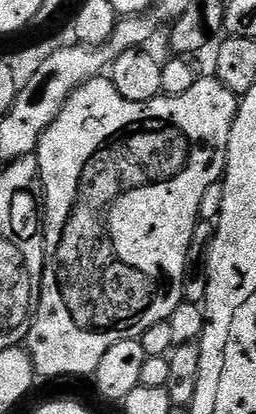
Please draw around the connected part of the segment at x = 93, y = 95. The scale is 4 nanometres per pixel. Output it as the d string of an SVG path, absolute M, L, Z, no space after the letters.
M97 78L88 80L62 106L62 110L50 122L47 130L40 135L40 141L34 153L40 167L40 181L44 187L42 201L42 227L44 229L44 277L40 287L40 302L28 331L26 351L32 357L37 377L44 376L88 376L95 373L98 362L106 355L106 350L118 342L139 340L150 326L158 326L158 322L172 320L175 312L182 307L184 300L184 284L189 275L188 251L198 220L201 219L200 207L212 187L219 185L224 179L224 167L228 161L230 146L230 130L234 126L238 97L222 83L209 78L198 78L186 94L154 97L150 102L126 102L118 90L114 90L111 79Z

